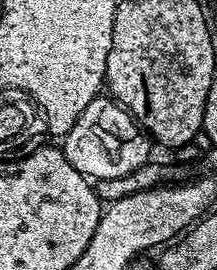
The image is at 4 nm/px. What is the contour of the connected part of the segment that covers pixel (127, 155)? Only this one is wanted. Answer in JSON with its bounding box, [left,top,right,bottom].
[60,95,152,180]

